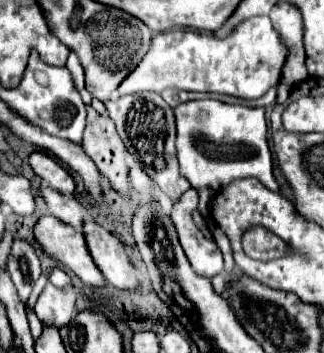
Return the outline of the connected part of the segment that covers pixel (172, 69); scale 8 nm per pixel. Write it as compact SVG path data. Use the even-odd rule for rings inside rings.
M253 17L239 23L237 29L225 39L217 39L211 33L197 33L191 29L157 33L151 47L137 69L119 85L119 95L155 91L175 87L183 91L205 91L233 95L241 99L257 99L267 93L269 87L279 83L281 69L287 57L285 45L273 31L269 17Z

